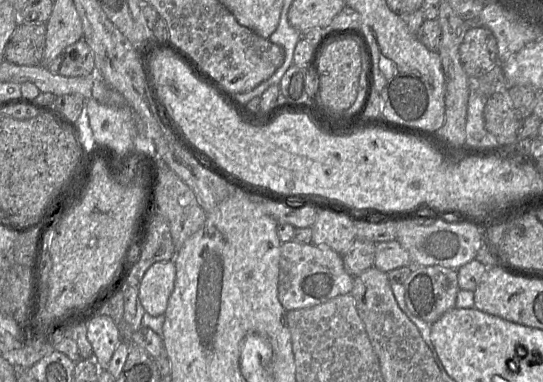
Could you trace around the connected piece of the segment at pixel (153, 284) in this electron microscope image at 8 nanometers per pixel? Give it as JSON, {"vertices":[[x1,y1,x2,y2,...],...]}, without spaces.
{"vertices":[[174,261,157,262,147,270,139,289,139,300,147,313,152,316,165,314,175,279]]}

